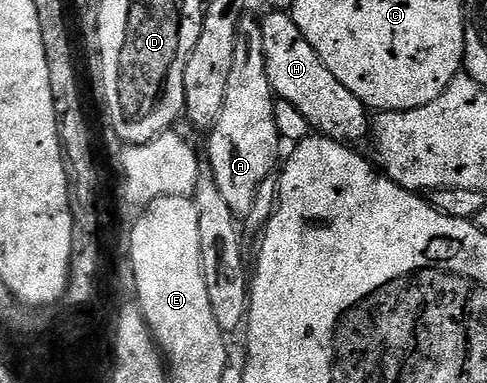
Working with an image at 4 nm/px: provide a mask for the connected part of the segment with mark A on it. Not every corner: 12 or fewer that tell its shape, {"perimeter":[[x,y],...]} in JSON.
{"perimeter":[[237,26],[208,170],[238,217],[283,148],[263,29]]}

